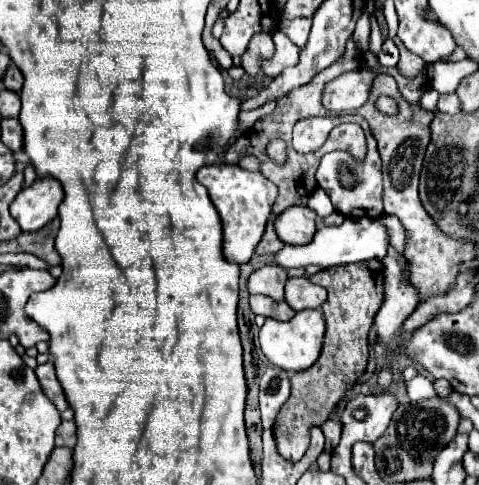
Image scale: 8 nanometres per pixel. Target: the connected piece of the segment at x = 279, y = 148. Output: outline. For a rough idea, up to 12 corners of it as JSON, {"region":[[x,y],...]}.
{"region":[[270,140],[266,146],[266,156],[286,162],[284,140]]}

